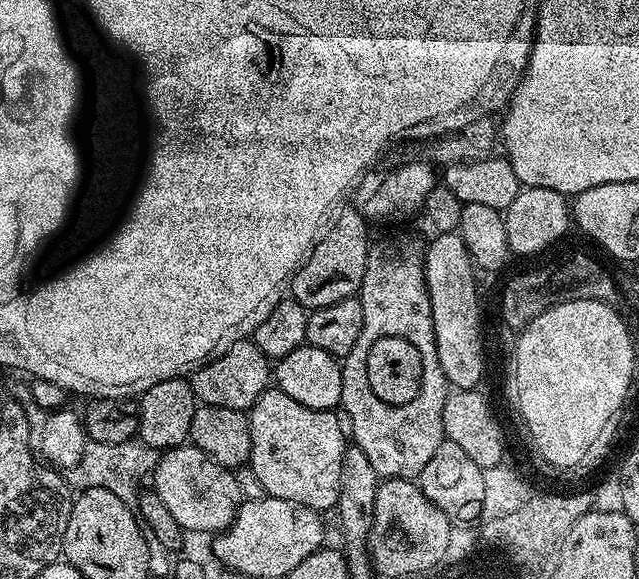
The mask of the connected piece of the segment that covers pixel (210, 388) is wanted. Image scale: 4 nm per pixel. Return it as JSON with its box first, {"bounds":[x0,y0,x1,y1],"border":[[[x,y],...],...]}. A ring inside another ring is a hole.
{"bounds":[189,340,273,411],"border":[[[244,340],[233,344],[225,353],[205,363],[202,368],[190,375],[189,381],[196,399],[204,406],[233,408],[250,411],[251,405],[268,389],[273,378],[273,366],[257,348],[254,341]]]}

